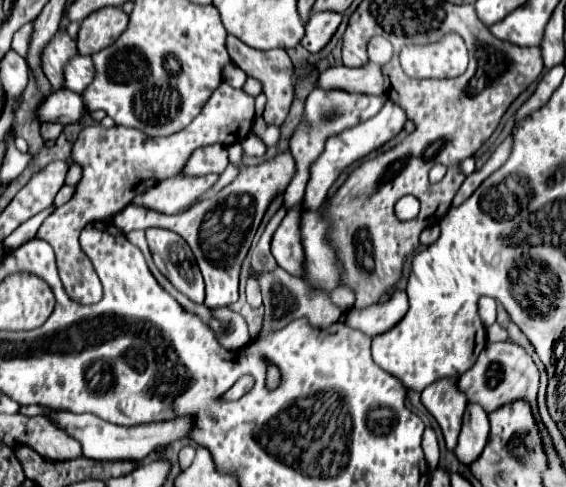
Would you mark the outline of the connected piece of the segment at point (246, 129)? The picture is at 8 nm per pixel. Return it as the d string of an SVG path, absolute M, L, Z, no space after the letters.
M221 83L193 123L169 137L151 139L133 127L121 125L105 129L101 123L95 123L85 127L73 145L73 161L83 167L83 179L79 181L73 199L67 205L55 209L55 213L47 217L37 231L37 237L45 239L55 249L59 275L69 297L83 305L91 305L101 299L101 283L95 269L91 267L91 261L85 257L85 253L77 253L79 233L87 223L113 217L125 209L143 189L167 177L179 175L195 149L213 143L231 145L245 141L245 137L251 133L253 115L253 97L249 97L243 89L231 89L227 83Z

